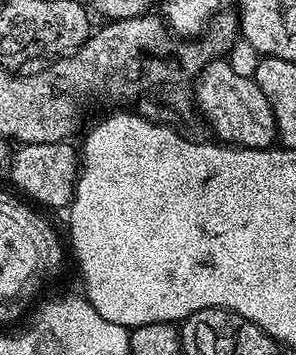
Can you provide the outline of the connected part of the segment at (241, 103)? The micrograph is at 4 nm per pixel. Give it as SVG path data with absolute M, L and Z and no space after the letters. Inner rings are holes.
M217 60L205 64L195 86L196 106L204 113L209 128L217 134L213 135L221 143L267 150L277 141L276 121L270 100L262 96L262 88L258 88L255 77L248 75L247 78L239 74L228 60Z

